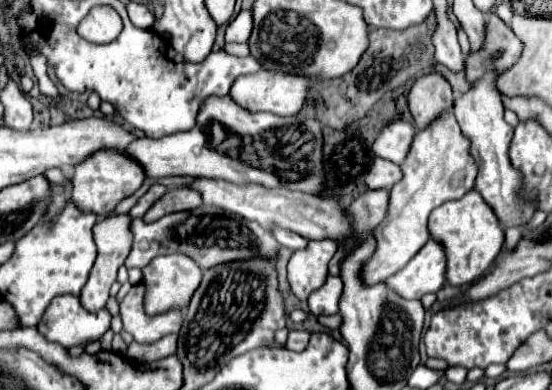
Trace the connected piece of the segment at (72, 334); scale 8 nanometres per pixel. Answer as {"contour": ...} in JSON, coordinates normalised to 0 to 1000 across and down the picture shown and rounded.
{"contour":[[[116,754],[116,759],[101,759],[91,774],[91,785],[76,805],[76,821],[72,821],[72,831],[65,841],[91,877],[105,877],[116,892],[130,892],[130,887],[156,887],[159,877],[181,872],[188,862],[188,851],[199,846],[199,821],[203,821],[203,805],[192,790],[185,790],[178,800],[159,800],[159,795],[149,790],[141,759]]]}

